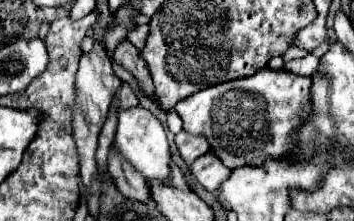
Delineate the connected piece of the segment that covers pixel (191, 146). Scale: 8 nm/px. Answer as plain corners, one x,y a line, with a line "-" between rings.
184,130
180,134
176,134
176,144
180,150
180,156
184,158
186,164
192,164
198,156
210,152
210,142
208,138
204,138
204,134
186,134

